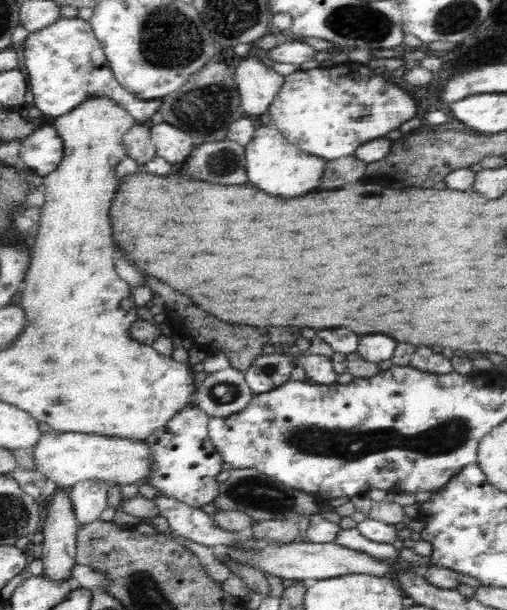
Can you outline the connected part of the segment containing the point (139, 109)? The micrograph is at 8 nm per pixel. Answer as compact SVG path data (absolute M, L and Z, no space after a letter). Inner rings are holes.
M60 17L42 30L31 32L21 50L21 64L28 71L28 86L34 93L35 107L48 117L62 116L78 109L89 99L105 97L126 110L134 121L144 125L150 123L150 118L162 106L164 99L138 98L117 81L91 24L81 17Z

